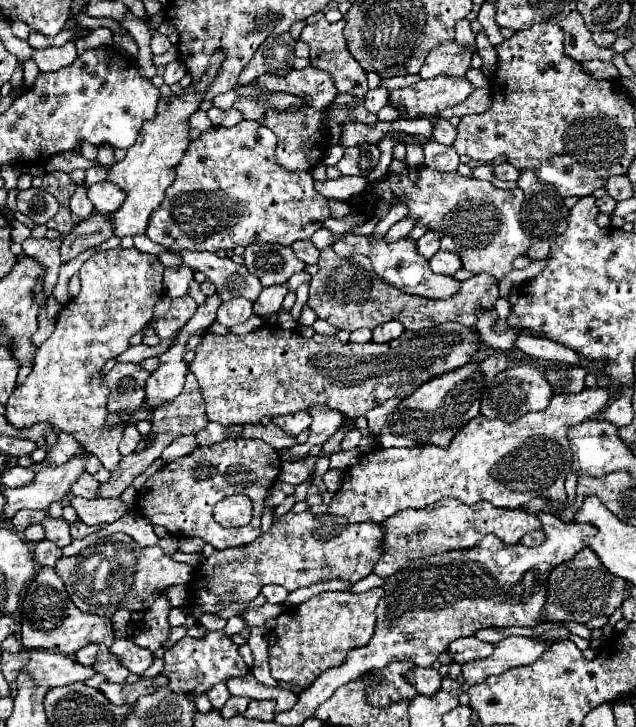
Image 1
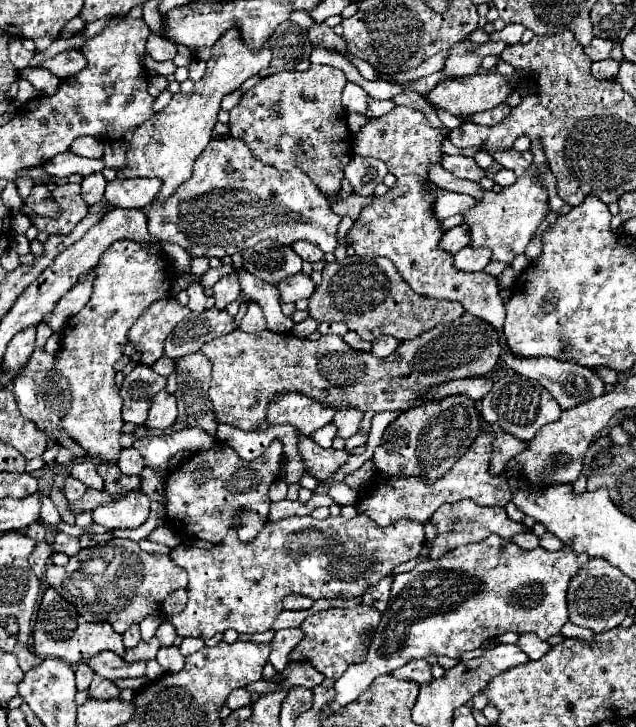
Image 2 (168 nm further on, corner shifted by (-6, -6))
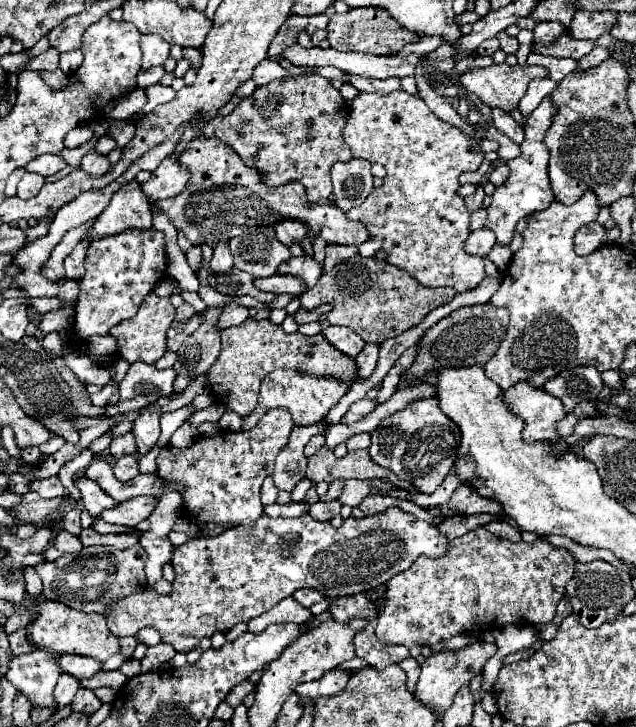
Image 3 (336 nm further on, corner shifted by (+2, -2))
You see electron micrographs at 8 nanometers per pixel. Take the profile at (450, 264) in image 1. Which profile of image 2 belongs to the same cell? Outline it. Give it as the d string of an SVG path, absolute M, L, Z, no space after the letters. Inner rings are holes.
M462 248L460 252L454 254L454 264L458 270L464 270L464 272L478 272L482 270L488 262L490 262L490 256L492 256L492 250L488 248Z

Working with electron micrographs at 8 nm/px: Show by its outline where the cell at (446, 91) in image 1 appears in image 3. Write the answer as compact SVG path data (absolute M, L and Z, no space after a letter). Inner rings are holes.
M492 64L460 76L462 86L476 94L490 108L502 108L510 112L518 106L532 78L544 78L548 72L542 66L508 66Z

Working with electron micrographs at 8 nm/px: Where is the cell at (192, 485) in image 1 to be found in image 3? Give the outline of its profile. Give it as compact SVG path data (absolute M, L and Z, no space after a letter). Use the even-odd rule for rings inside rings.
M276 408L270 410L264 418L252 430L246 432L226 432L214 438L200 438L194 446L184 450L184 454L176 458L160 458L158 460L158 476L162 476L168 482L176 482L176 486L182 486L182 506L184 514L190 522L198 526L202 536L208 536L208 532L216 528L228 528L228 526L250 526L264 514L264 506L260 502L260 486L266 476L274 470L274 458L282 446L286 446L288 436L292 432L292 418L286 410Z

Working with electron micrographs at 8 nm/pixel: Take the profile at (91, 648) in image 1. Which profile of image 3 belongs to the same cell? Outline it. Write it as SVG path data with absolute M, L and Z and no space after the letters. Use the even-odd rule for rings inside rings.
M62 674L60 682L56 684L56 690L54 690L54 700L56 700L58 708L64 708L66 704L70 704L78 688L80 688L80 680L72 678L72 674Z

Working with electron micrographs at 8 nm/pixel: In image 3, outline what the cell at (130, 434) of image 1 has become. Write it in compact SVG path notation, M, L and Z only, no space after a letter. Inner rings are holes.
M124 454L124 456L120 456L120 458L116 460L116 464L114 464L114 476L116 476L118 480L126 482L126 480L132 480L136 474L138 474L136 456Z

